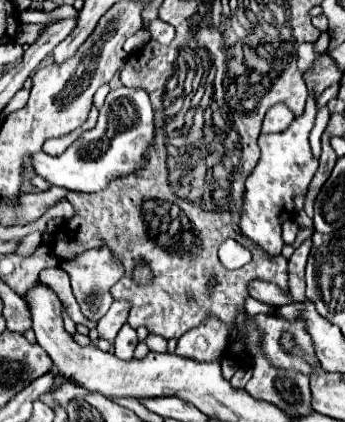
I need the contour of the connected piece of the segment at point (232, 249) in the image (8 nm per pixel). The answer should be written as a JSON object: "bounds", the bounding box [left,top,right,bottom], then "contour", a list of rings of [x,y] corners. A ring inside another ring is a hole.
{"bounds":[218,239,252,269],"contour":[[[234,239],[224,241],[224,243],[220,245],[218,255],[220,255],[220,261],[222,261],[222,265],[224,265],[226,269],[238,269],[238,267],[246,265],[246,263],[252,259],[250,251],[244,249],[244,247],[242,247],[238,241],[234,241]]]}

